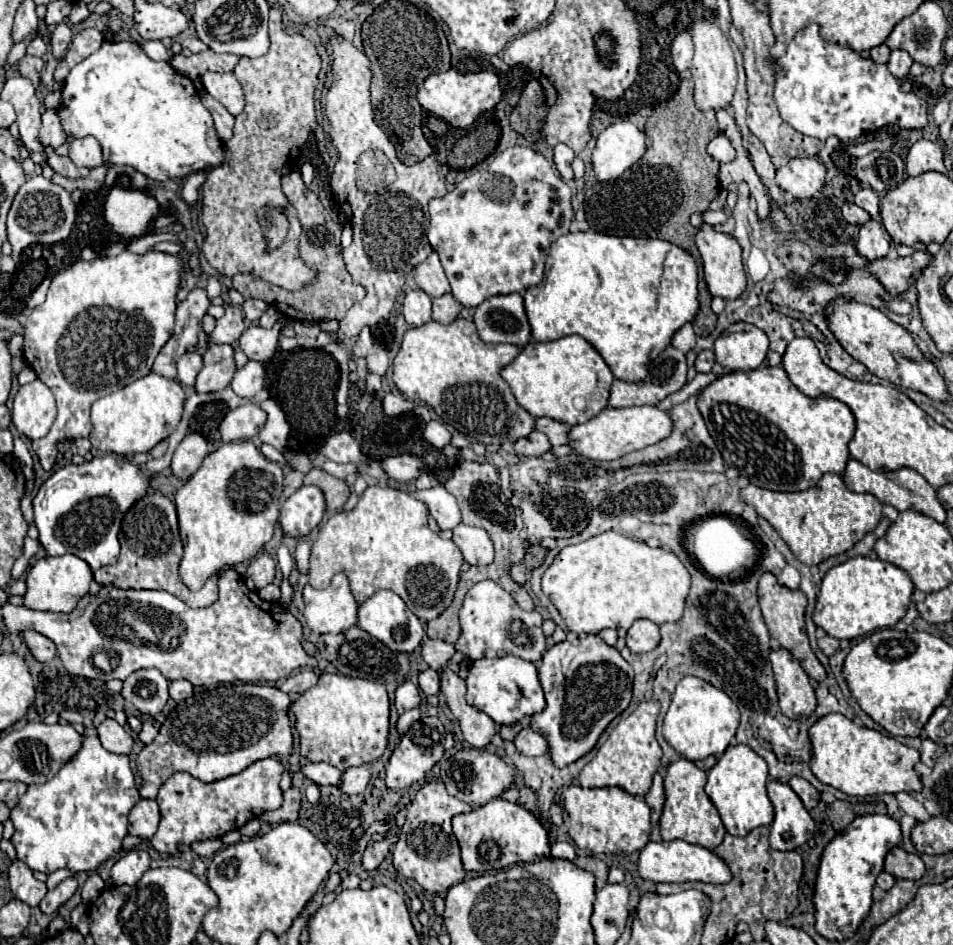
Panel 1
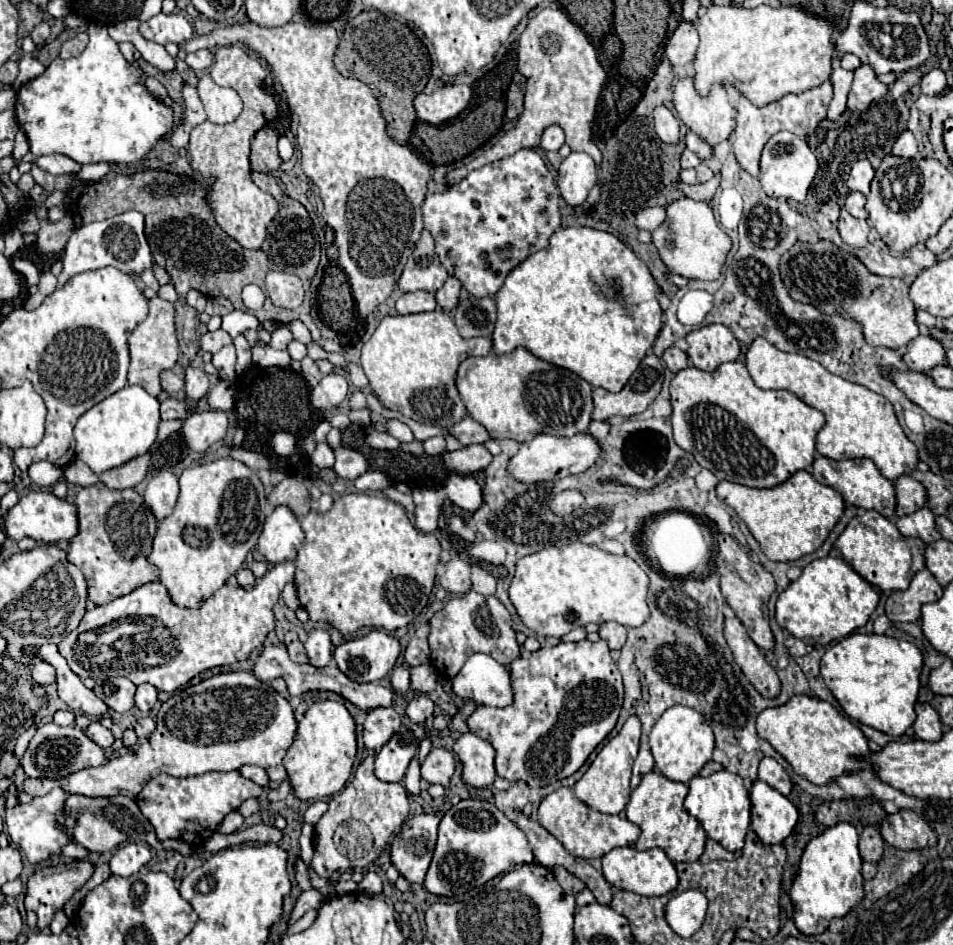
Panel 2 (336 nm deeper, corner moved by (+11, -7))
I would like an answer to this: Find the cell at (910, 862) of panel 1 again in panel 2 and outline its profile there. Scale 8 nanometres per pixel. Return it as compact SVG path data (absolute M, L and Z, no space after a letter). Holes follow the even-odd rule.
M869 825L861 831L861 835L859 835L859 853L861 853L863 861L877 863L883 857L883 847L885 847L883 837L873 825Z

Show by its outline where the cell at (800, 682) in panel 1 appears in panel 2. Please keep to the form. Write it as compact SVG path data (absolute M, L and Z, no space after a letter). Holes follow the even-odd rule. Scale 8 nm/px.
M729 615L725 619L725 639L735 655L737 665L753 683L753 687L765 699L775 699L781 693L781 681L777 677L777 671L767 663L763 651L751 641L743 623L737 617Z

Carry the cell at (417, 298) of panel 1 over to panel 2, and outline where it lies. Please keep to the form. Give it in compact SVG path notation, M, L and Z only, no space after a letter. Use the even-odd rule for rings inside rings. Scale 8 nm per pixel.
M427 291L405 293L397 301L397 313L399 315L413 315L413 313L425 313L425 311L435 311L435 309L437 309L435 297Z

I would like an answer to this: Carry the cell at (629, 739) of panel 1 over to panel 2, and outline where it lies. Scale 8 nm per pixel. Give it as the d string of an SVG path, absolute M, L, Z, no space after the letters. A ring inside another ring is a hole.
M631 715L625 721L623 729L597 753L597 757L589 765L587 773L575 783L573 791L583 803L587 803L589 807L593 807L601 813L607 813L607 815L619 815L625 809L625 805L629 803L629 797L631 797L629 777L631 777L633 761L637 757L639 737L641 737L641 721L637 719L637 715Z

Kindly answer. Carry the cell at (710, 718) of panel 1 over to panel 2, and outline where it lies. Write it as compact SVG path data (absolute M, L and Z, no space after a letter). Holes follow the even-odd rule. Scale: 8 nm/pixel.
M673 705L653 725L653 731L649 735L649 745L655 757L657 769L671 781L687 783L711 759L715 739L713 739L711 725L705 721L705 717L699 711L685 705Z

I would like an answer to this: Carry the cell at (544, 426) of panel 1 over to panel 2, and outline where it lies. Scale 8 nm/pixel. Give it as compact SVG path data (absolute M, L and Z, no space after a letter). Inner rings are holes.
M465 417L465 421L461 421L461 423L457 423L455 427L451 427L449 433L451 433L453 437L457 437L463 445L485 443L487 439L491 439L489 431L487 431L481 423L477 423L475 419L471 419L471 417Z

